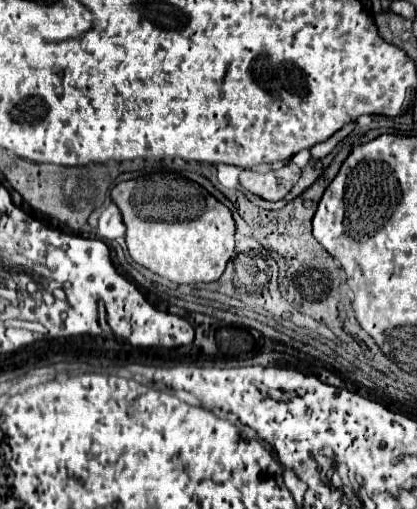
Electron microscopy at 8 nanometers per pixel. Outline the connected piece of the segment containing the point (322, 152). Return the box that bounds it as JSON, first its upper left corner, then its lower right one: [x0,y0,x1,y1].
[311,122,356,159]

